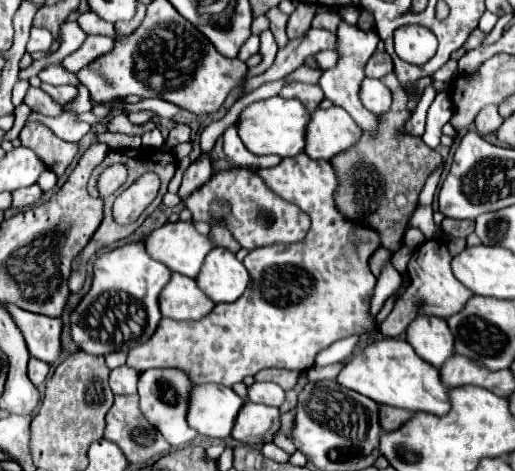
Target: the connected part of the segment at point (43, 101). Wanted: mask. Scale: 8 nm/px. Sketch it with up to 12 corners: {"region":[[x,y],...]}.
{"region":[[30,88],[24,102],[32,112],[60,116],[64,106],[40,88]]}

